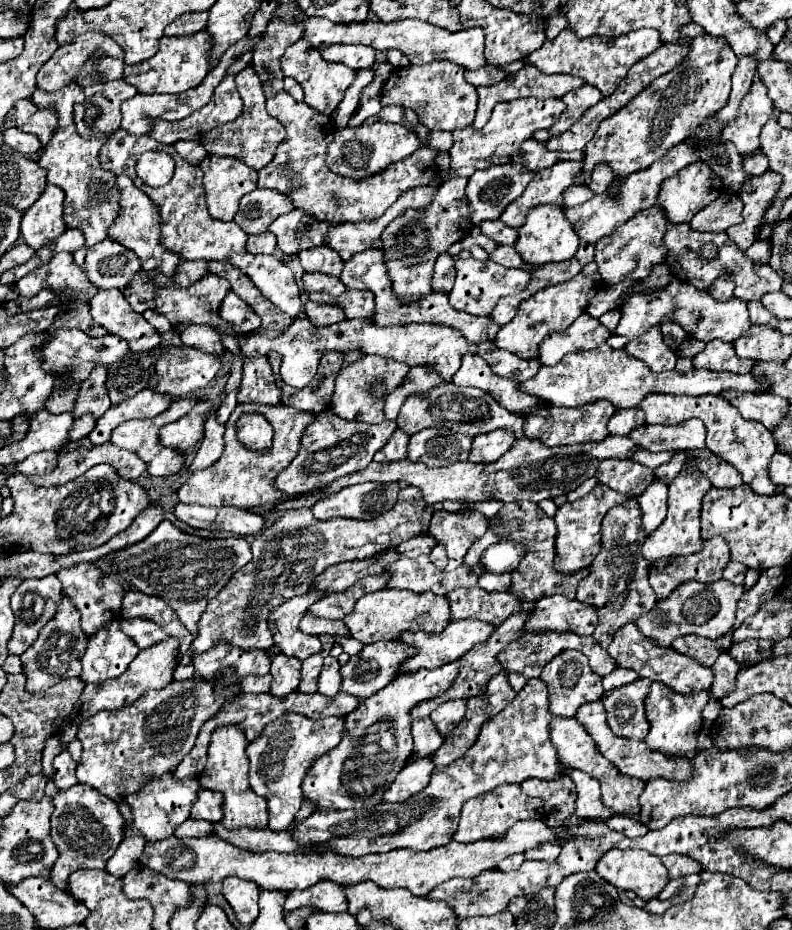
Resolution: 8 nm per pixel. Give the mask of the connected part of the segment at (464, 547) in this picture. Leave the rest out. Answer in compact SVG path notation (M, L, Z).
M476 509L472 511L434 511L430 523L430 535L446 547L448 565L444 571L452 571L462 565L470 545L486 533L488 519Z

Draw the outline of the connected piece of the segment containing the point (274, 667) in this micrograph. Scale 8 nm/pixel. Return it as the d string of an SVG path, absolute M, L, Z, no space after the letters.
M266 651L270 657L270 675L272 679L272 695L284 697L292 691L296 691L298 681L300 681L300 661L296 657L286 657L286 655L272 655Z

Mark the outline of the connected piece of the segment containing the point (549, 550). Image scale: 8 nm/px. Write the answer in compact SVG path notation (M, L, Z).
M520 501L520 503L508 503L498 511L498 519L502 521L502 527L498 529L504 537L512 537L518 543L524 543L526 555L520 563L520 567L512 573L512 587L510 591L520 599L520 601L532 601L536 603L538 599L554 593L562 593L568 599L574 599L578 583L588 575L588 569L580 569L580 573L566 575L566 573L556 573L554 569L554 539L556 539L556 523L550 519L536 503L532 501Z

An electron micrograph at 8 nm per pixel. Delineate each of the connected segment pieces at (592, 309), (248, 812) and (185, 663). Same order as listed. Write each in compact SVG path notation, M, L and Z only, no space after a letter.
M622 281L622 283L618 283L618 285L610 285L610 287L600 289L600 293L596 293L596 297L592 297L592 301L588 303L586 313L598 319L598 317L604 315L606 311L616 309L620 295L622 295L632 283L634 283L634 281Z
M228 725L220 727L212 733L212 741L208 747L208 763L204 767L204 773L200 775L200 785L204 789L214 789L222 791L224 795L224 807L222 813L224 817L218 821L226 829L264 829L268 827L268 809L264 797L258 797L250 783L248 783L248 757L246 757L246 745L248 739L244 737L240 727Z
M190 651L182 657L182 661L178 663L178 667L176 667L176 671L174 671L174 679L176 681L188 681L188 679L192 679L196 675L196 671L194 671L194 665L192 665L192 659L190 659Z

